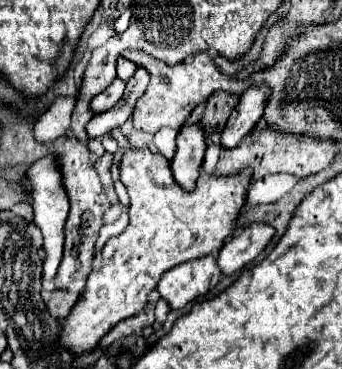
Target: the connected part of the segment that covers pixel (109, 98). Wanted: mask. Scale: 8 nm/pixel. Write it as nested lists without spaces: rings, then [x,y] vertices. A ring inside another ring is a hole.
[[[116,77],[116,79],[110,83],[110,87],[106,87],[106,91],[98,93],[98,95],[90,101],[90,113],[92,113],[92,115],[100,115],[102,111],[112,109],[112,105],[122,97],[124,87],[126,87],[126,83]]]

